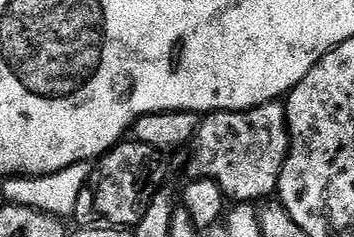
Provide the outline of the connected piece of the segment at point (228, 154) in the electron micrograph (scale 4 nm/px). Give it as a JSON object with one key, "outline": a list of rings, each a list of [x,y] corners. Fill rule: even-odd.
{"outline":[[[281,102],[265,103],[247,111],[216,111],[207,114],[198,124],[198,132],[194,134],[194,142],[188,151],[189,174],[195,179],[216,181],[227,200],[238,205],[250,205],[255,202],[253,199],[266,201],[277,192],[280,173],[289,152],[290,128],[286,125],[286,108]]]}

